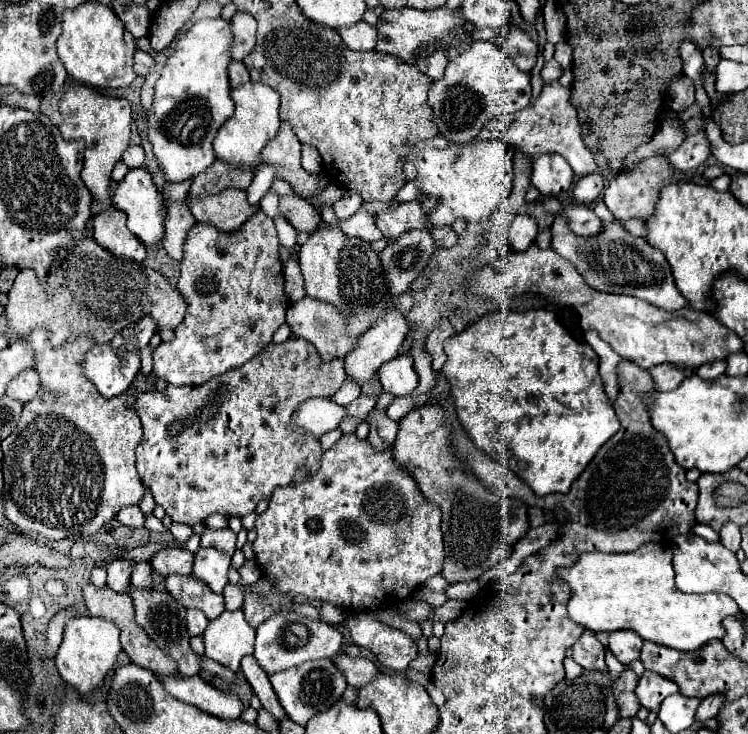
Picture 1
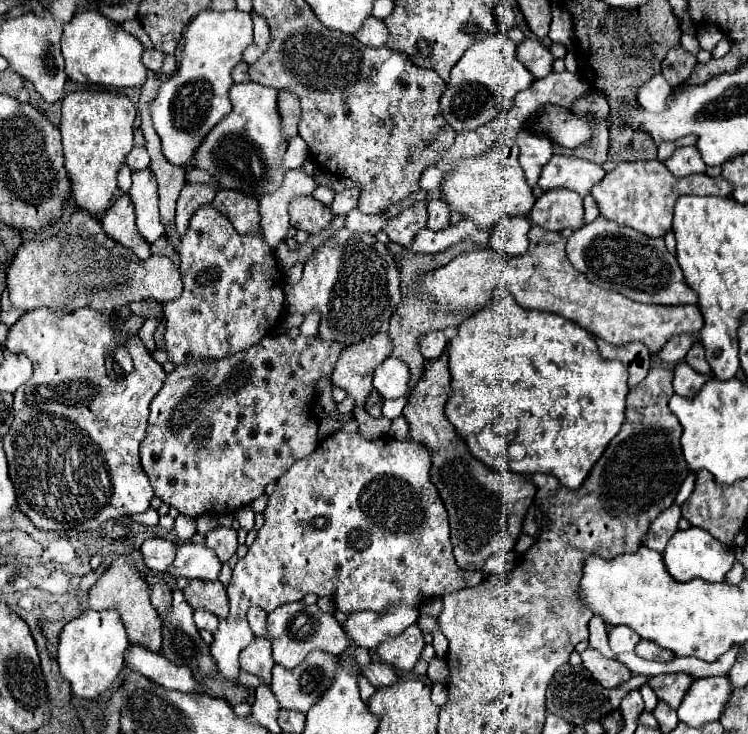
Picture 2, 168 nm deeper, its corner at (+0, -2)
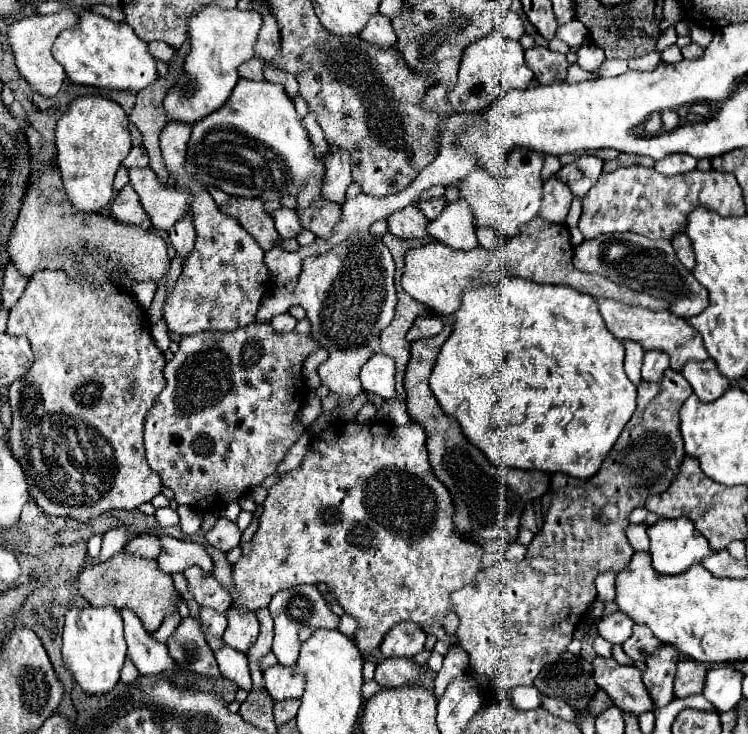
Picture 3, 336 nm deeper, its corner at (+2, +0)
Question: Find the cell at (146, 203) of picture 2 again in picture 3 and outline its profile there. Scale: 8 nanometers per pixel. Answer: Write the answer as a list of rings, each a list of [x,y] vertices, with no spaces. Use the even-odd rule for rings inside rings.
[[[131,168],[129,178],[153,228],[169,230],[183,212],[189,212],[191,196],[177,186],[159,184],[151,168]]]

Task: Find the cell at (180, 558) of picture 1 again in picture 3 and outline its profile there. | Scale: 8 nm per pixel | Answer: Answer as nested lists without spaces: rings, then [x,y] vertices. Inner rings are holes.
[[[139,534],[129,544],[125,546],[127,554],[147,558],[147,560],[157,560],[159,558],[159,538],[151,534]]]

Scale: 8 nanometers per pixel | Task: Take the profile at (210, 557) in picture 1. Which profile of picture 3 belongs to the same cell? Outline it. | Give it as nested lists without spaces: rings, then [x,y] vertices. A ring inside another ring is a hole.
[[[171,536],[161,538],[161,556],[157,558],[157,564],[167,574],[177,574],[191,566],[199,566],[205,572],[213,570],[213,560],[201,544],[177,540]]]

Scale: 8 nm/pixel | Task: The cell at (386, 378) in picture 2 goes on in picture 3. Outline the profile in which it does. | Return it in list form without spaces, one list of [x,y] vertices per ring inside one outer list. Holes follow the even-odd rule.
[[[375,354],[361,368],[361,382],[367,392],[389,400],[395,396],[395,360],[387,354]]]

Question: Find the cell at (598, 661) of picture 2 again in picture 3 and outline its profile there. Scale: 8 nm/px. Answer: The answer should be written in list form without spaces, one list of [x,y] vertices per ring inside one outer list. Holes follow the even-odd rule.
[[[597,656],[591,664],[597,686],[601,686],[611,696],[615,706],[633,714],[655,708],[643,686],[641,672],[635,666],[621,666],[613,658],[607,660],[601,656]]]

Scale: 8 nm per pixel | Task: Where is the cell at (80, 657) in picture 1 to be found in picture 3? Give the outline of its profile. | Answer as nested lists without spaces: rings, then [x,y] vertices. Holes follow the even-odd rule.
[[[115,606],[103,608],[71,608],[65,614],[63,628],[63,662],[73,680],[83,688],[83,692],[107,694],[119,682],[119,672],[125,662],[125,640],[123,640],[123,620]]]

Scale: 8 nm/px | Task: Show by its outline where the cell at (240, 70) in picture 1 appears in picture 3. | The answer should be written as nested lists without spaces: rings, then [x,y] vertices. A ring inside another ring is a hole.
[[[251,58],[249,62],[239,66],[239,76],[249,80],[263,80],[263,60]]]

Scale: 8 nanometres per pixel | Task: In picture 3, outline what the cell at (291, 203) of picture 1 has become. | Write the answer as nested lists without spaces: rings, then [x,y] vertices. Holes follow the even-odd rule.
[[[319,198],[309,208],[297,210],[297,214],[305,230],[311,230],[317,238],[329,238],[333,234],[333,226],[339,222],[341,206],[325,198]]]

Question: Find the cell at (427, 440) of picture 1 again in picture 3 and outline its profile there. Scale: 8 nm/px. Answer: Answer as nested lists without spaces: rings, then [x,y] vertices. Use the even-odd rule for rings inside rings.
[[[451,322],[445,324],[443,332],[439,336],[417,340],[411,344],[411,360],[407,364],[405,372],[405,390],[407,390],[407,412],[415,424],[421,424],[427,434],[427,450],[429,450],[429,464],[433,468],[433,474],[437,480],[441,480],[447,490],[451,492],[455,514],[453,524],[457,532],[471,540],[473,544],[487,544],[491,540],[513,540],[519,534],[519,516],[527,502],[533,500],[533,496],[543,496],[549,490],[549,476],[545,472],[527,472],[527,470],[515,470],[491,464],[487,456],[467,442],[467,438],[461,432],[461,426],[455,418],[449,418],[437,404],[437,398],[433,396],[429,388],[429,376],[433,372],[433,364],[439,356],[441,346],[449,338],[453,326]]]

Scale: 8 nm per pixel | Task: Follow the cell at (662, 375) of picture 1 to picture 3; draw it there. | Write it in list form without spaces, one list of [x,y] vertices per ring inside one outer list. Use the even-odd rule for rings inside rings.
[[[711,358],[703,360],[703,362],[695,362],[689,360],[683,370],[681,370],[683,378],[689,380],[693,394],[701,400],[701,402],[713,402],[717,400],[727,388],[729,388],[729,380],[725,376],[719,374],[715,362]]]

